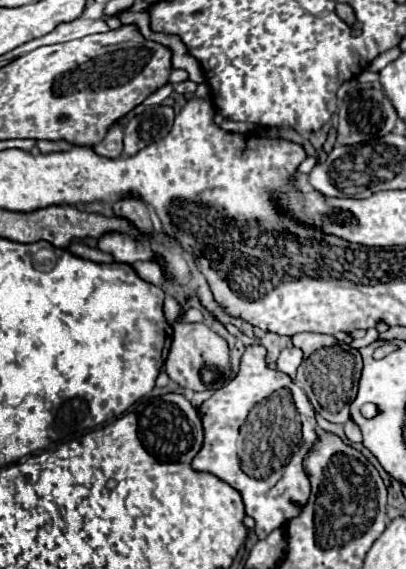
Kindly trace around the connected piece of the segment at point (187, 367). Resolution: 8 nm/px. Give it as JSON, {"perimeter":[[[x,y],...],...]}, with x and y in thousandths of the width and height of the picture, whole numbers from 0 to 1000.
{"perimeter":[[[505,568],[426,571],[426,603],[406,634],[406,652],[421,670],[470,687],[525,687],[569,666],[564,610],[549,592],[520,582]]]}

